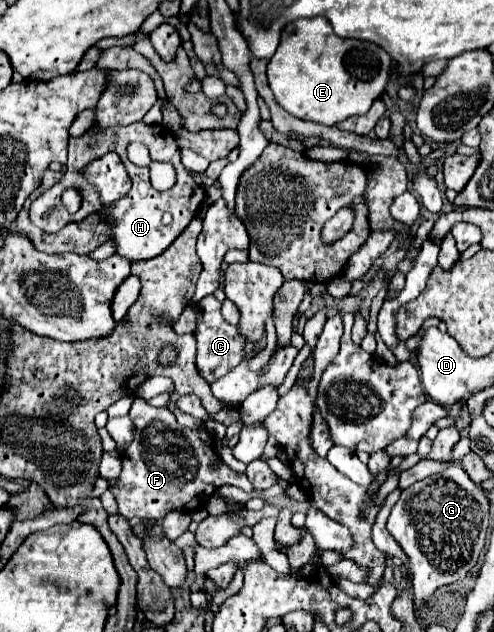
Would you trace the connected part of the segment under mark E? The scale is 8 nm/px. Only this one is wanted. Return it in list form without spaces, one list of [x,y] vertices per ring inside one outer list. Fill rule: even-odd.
[[[314,16],[284,26],[282,42],[268,62],[268,84],[288,114],[334,126],[350,116],[366,114],[372,102],[382,98],[392,70],[392,56],[386,50],[372,42],[340,38],[324,16]]]

